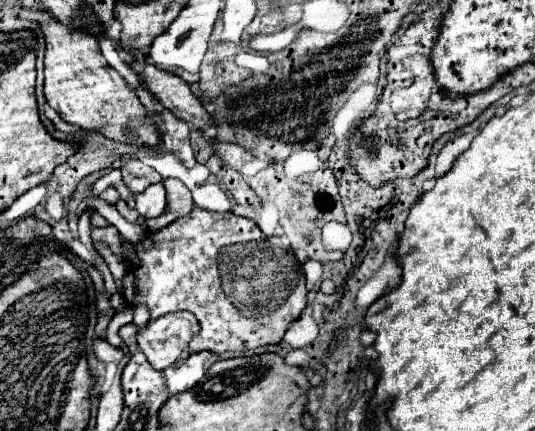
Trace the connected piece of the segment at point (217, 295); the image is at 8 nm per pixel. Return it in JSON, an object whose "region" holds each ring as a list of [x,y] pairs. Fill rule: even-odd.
{"region":[[[193,207],[191,215],[179,217],[167,227],[159,231],[149,231],[139,243],[127,243],[123,235],[113,227],[93,227],[91,229],[93,243],[107,243],[111,253],[127,263],[127,275],[123,277],[121,295],[129,305],[129,289],[131,289],[131,305],[145,305],[149,309],[151,319],[171,313],[171,311],[189,311],[201,323],[201,333],[189,343],[190,353],[197,351],[245,351],[257,349],[271,343],[279,343],[287,327],[301,315],[307,303],[307,287],[303,279],[303,269],[297,263],[291,249],[285,249],[279,237],[267,237],[261,229],[247,217],[239,217],[233,213],[211,213],[201,207]],[[133,247],[139,265],[129,263],[125,249]]]}

